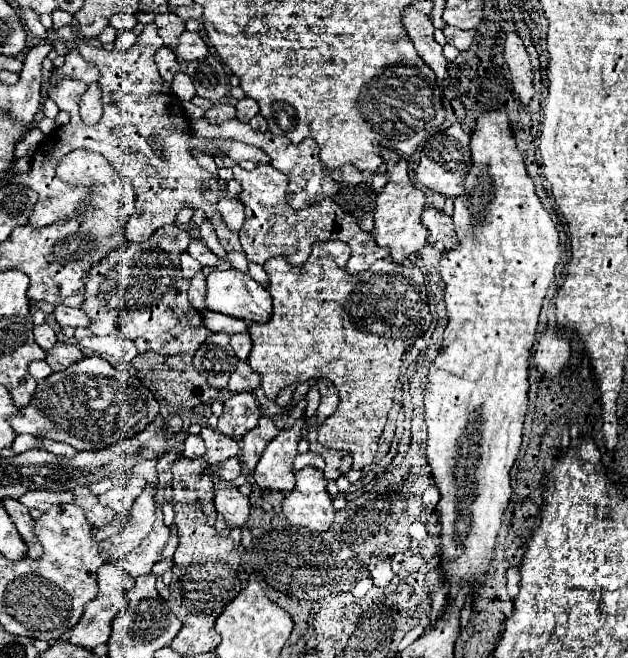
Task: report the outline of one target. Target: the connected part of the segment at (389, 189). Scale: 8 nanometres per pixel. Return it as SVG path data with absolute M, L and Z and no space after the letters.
M388 153L384 155L386 161L386 175L388 183L380 191L376 199L376 209L374 209L374 239L380 247L388 247L392 261L402 263L408 259L412 253L418 253L426 243L428 243L428 229L420 223L420 213L424 211L426 205L426 195L408 177L408 161L404 159L392 159Z

